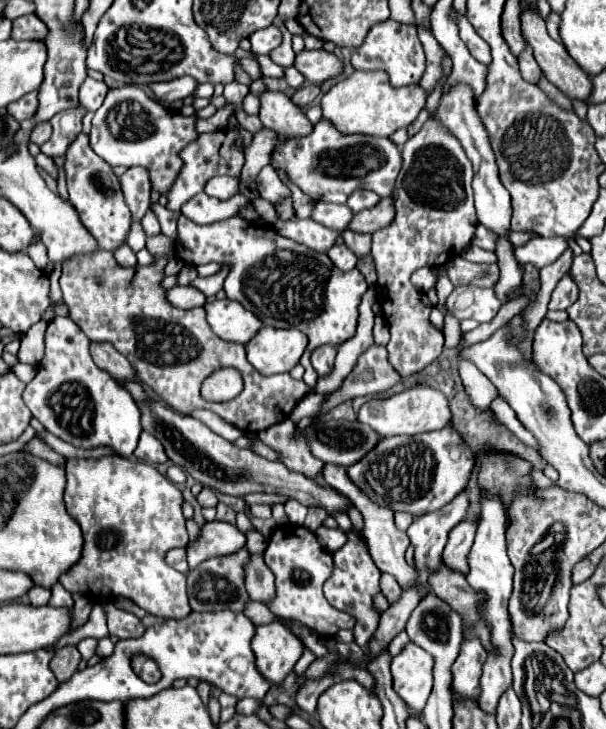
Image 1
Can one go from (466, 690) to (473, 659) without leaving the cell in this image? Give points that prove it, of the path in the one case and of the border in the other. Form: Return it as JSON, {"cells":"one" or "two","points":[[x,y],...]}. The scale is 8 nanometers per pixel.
{"cells":"one","points":[[464,674]]}

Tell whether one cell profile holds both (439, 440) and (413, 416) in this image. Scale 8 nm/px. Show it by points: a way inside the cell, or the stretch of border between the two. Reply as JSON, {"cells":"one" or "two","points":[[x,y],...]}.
{"cells":"two","points":[[383,438],[398,435],[414,436],[424,434],[427,432],[444,430],[444,427],[451,426]]}

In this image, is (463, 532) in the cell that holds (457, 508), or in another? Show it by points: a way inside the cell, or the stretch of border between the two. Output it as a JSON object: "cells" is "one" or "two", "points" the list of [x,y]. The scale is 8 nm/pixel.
{"cells":"two","points":[[443,562],[442,553],[445,544],[448,542],[448,533],[458,523],[460,523],[460,521],[464,521],[464,519],[467,519],[471,515]]}

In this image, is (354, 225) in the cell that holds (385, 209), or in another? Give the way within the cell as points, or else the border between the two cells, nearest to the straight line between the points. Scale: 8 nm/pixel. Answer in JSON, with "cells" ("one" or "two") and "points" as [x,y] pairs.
{"cells":"one","points":[[372,226]]}

